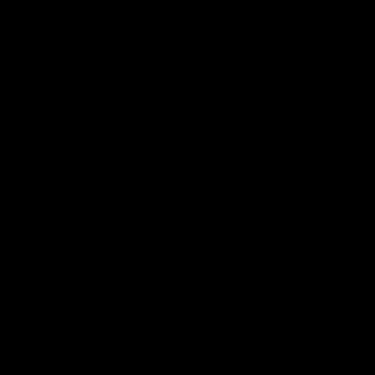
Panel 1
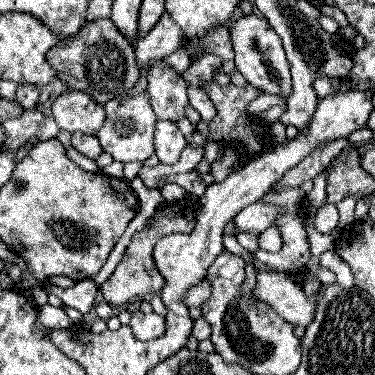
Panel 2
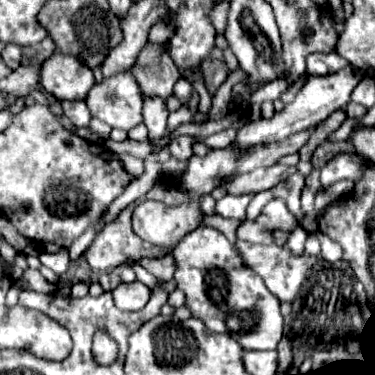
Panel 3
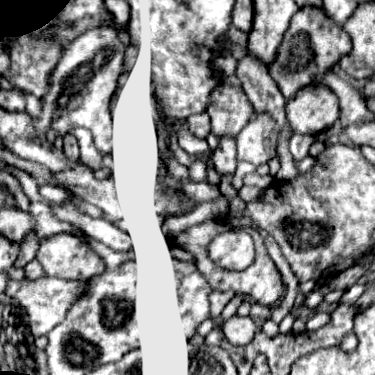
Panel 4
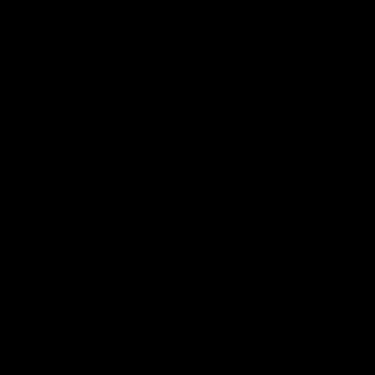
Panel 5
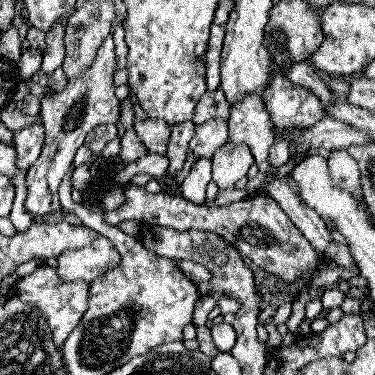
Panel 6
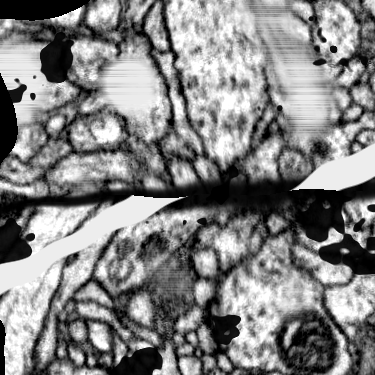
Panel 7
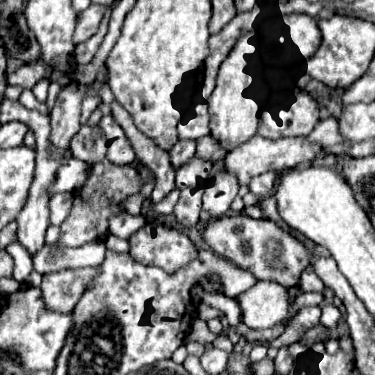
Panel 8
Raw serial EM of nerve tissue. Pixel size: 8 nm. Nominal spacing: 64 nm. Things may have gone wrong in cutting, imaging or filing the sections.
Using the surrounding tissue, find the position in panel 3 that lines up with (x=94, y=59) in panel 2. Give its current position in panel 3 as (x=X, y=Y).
(x=83, y=24)

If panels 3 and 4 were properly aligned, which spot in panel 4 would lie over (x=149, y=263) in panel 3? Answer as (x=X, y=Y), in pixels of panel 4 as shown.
(x=229, y=293)

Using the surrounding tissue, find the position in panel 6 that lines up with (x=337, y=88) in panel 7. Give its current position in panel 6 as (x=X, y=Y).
(x=53, y=58)

